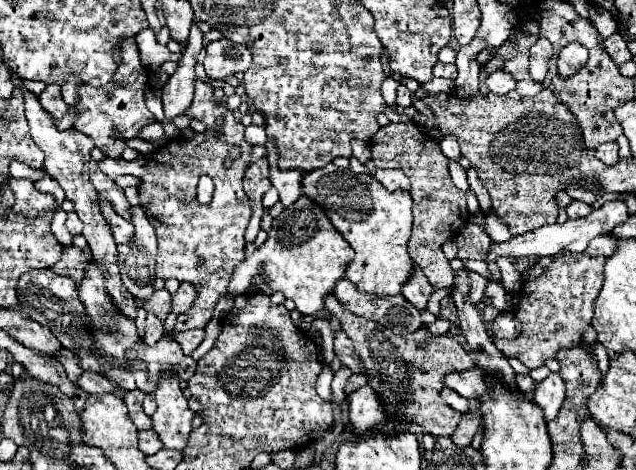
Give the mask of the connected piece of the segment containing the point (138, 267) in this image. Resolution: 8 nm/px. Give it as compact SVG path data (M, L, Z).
M139 205L131 207L131 223L135 227L133 239L127 245L117 245L119 273L123 285L131 291L133 297L147 299L155 281L155 231Z

